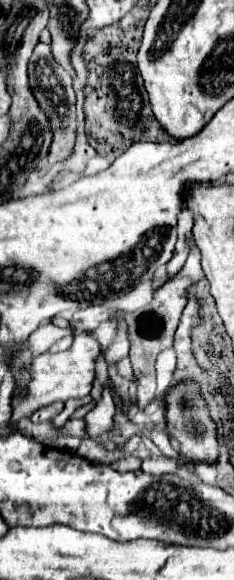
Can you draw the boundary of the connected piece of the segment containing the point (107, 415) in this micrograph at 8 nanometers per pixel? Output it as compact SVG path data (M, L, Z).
M109 380L103 382L103 394L101 394L101 400L95 404L95 408L85 416L85 422L87 422L87 432L91 438L95 436L101 436L101 434L107 434L113 426L113 414L115 414L117 406L115 406L115 400L113 400L113 394L111 394L111 386L109 386Z

